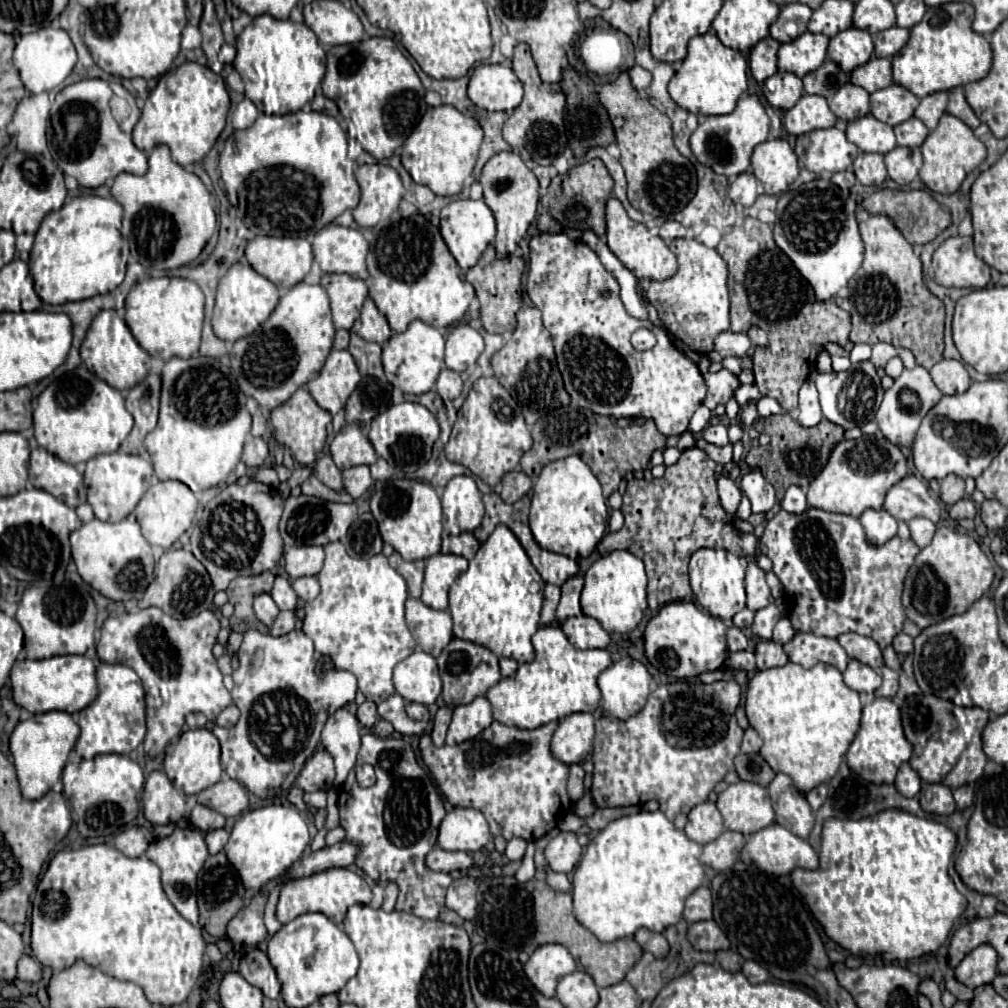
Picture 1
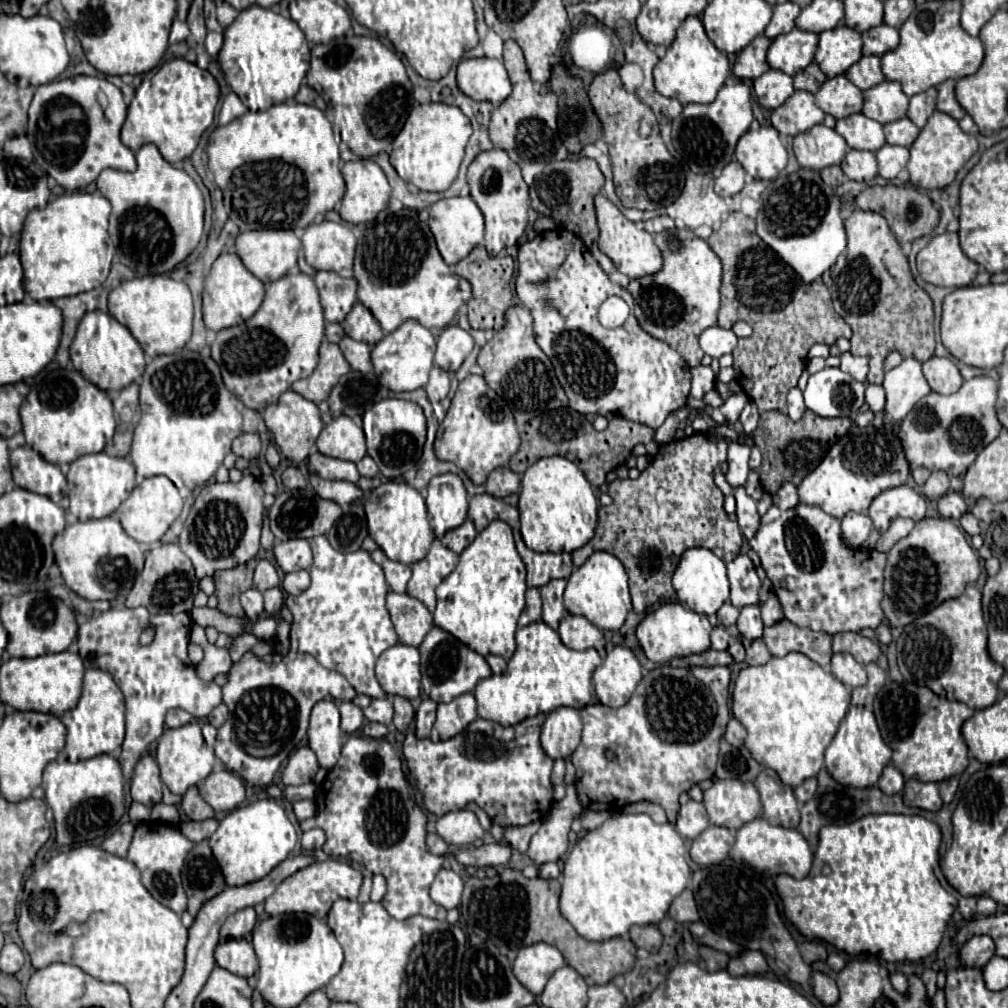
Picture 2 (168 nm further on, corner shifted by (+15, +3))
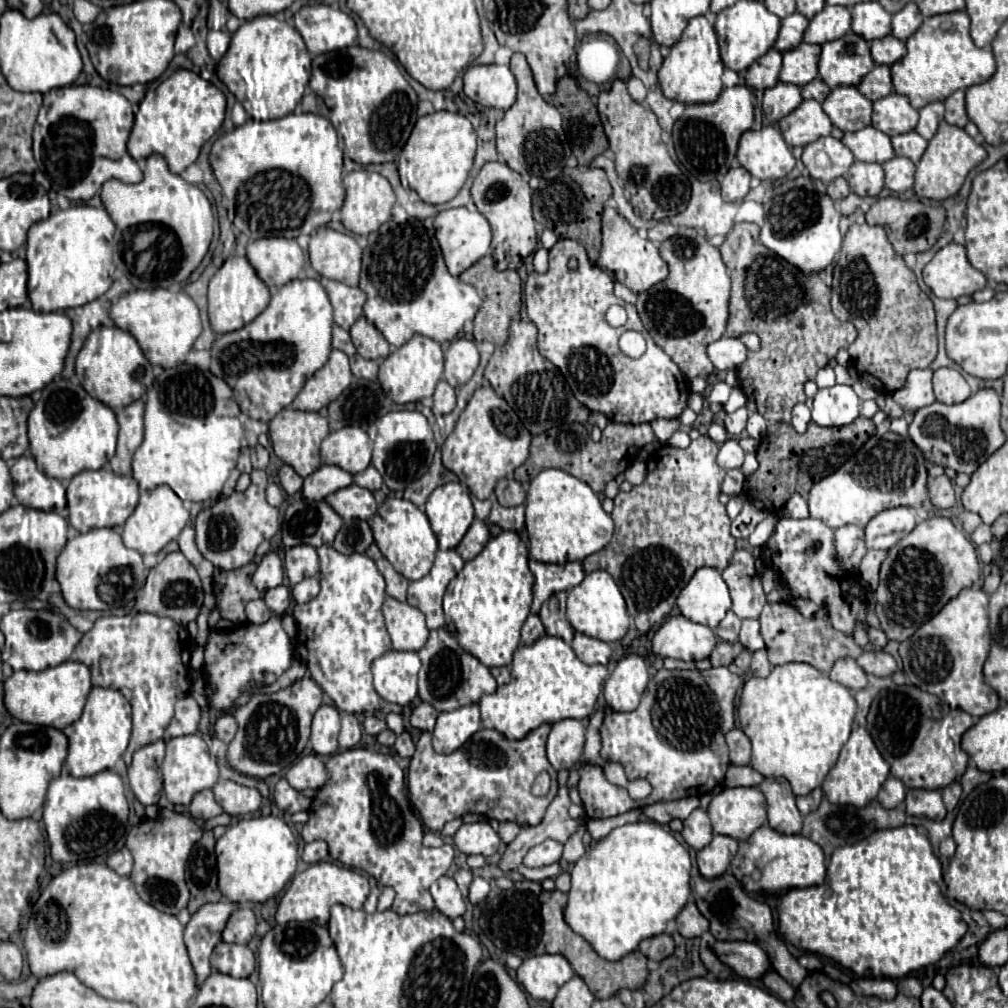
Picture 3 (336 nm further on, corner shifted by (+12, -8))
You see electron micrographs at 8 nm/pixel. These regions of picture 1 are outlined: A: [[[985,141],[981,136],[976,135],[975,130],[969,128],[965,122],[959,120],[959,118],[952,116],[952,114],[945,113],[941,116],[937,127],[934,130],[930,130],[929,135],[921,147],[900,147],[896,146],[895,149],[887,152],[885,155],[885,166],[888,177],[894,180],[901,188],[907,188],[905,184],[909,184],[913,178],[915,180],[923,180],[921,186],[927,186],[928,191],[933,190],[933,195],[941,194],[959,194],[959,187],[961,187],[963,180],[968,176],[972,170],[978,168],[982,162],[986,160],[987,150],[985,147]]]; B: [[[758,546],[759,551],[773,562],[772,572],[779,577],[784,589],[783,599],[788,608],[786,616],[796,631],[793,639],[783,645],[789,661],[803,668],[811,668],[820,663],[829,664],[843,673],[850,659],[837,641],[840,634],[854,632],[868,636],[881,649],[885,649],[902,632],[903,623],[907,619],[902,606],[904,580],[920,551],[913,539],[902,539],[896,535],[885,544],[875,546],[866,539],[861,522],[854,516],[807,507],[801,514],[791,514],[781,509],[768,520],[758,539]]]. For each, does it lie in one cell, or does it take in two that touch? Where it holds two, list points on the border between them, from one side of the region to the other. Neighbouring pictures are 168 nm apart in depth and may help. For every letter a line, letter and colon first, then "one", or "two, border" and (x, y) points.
A: two, border (920, 147), (922, 163), (917, 172), (918, 177)
B: two, border (796, 632), (812, 632), (816, 635), (836, 639)

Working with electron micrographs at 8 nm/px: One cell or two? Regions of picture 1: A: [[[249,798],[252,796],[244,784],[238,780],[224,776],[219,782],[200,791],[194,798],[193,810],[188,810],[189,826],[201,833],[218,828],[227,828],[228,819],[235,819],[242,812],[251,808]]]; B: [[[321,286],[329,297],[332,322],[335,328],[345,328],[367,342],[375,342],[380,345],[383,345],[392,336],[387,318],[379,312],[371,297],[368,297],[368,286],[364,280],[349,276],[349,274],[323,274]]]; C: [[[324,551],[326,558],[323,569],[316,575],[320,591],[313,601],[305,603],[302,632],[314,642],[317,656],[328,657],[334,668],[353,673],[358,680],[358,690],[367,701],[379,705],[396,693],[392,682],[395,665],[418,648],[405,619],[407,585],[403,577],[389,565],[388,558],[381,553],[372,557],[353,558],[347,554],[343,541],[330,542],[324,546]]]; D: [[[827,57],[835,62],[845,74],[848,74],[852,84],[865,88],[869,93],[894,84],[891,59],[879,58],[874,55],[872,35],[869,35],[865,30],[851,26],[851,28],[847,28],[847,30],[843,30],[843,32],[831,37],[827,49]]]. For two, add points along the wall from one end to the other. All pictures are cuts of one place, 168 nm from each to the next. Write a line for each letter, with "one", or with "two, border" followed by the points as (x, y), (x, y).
A: two, border (194, 802), (202, 803), (228, 818)
B: two, border (367, 296), (363, 300), (360, 314), (350, 327), (351, 331)
C: one
D: two, border (874, 55), (861, 65), (848, 75)

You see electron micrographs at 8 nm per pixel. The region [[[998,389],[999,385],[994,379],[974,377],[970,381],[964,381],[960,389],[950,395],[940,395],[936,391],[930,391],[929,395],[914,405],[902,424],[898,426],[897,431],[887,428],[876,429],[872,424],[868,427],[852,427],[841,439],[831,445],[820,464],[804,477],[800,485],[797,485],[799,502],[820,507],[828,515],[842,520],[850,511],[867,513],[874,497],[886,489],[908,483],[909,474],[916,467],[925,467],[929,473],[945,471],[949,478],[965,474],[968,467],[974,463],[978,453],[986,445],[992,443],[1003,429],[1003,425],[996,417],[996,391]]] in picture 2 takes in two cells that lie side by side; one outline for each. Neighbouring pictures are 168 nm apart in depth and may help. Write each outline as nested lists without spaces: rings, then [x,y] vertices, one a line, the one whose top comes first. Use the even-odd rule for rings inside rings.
[[[974,377],[964,381],[956,393],[940,395],[930,391],[920,399],[898,426],[909,468],[925,467],[929,473],[945,471],[951,478],[965,474],[976,456],[1000,434],[1003,425],[996,417],[996,391],[999,385],[990,377]]]
[[[852,427],[832,444],[824,459],[797,485],[799,502],[815,505],[822,511],[842,520],[846,513],[867,513],[880,492],[905,485],[910,481],[911,468],[905,458],[903,443],[896,429]]]

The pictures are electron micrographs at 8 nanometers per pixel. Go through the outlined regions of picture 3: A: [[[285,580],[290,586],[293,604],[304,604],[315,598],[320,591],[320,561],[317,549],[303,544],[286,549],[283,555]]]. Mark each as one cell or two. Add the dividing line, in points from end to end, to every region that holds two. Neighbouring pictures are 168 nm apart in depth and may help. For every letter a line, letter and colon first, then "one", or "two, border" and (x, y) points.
A: two, border (318, 574), (305, 577), (290, 586)

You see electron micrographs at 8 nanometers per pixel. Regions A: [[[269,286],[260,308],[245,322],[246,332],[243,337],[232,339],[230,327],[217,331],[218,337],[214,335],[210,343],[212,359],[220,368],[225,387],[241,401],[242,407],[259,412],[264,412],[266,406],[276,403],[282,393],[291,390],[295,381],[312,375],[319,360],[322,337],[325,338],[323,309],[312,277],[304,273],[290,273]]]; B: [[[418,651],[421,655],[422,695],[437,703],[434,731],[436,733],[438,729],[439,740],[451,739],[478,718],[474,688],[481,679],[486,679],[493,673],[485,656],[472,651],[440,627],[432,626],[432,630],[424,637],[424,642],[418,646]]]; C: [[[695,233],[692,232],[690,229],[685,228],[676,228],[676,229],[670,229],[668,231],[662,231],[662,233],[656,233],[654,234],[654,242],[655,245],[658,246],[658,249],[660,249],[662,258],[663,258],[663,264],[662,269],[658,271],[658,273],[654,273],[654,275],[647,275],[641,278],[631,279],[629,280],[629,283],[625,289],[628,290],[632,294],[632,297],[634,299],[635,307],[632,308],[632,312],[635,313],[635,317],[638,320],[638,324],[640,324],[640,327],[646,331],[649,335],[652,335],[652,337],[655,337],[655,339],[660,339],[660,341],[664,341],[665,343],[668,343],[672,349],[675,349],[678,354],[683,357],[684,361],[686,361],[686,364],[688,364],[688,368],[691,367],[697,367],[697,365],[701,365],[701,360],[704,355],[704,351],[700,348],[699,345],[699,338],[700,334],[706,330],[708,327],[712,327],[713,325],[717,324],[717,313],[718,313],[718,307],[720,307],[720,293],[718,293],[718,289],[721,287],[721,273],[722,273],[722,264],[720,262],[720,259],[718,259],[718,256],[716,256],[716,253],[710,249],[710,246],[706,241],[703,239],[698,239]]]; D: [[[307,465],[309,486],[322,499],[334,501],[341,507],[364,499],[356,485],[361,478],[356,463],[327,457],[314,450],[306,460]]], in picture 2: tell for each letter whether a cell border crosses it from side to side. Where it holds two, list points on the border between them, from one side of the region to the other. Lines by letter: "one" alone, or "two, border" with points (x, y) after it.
A: one
B: two, border (472, 692), (464, 692), (447, 702), (439, 702), (437, 704)
C: one
D: two, border (308, 472), (313, 470), (324, 478), (348, 480), (355, 484)

